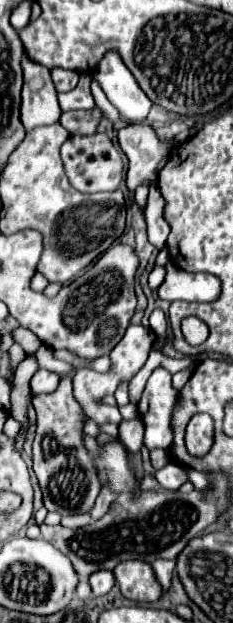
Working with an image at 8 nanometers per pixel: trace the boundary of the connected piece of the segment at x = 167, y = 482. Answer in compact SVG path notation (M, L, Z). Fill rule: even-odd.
M167 463L163 469L155 471L155 479L163 489L171 489L171 491L177 491L183 483L189 481L185 469L179 467L177 463Z

